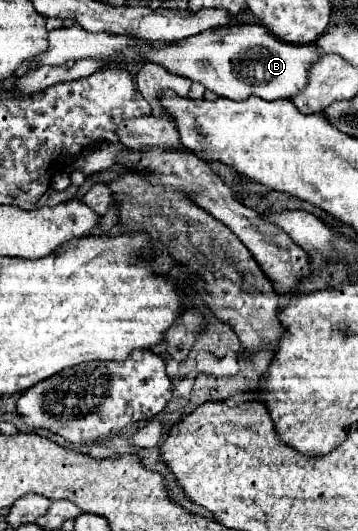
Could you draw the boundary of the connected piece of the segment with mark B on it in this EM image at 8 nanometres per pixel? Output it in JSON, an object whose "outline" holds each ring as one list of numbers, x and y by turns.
{"outline":[[258,24,206,30,198,36,180,40,176,44,166,44,148,52,148,62,160,64,174,76,190,78,204,84,218,96,234,100,246,100,250,94,256,94,264,100,294,96,294,92,306,86,308,68,318,58,320,54,314,44,288,44]]}

